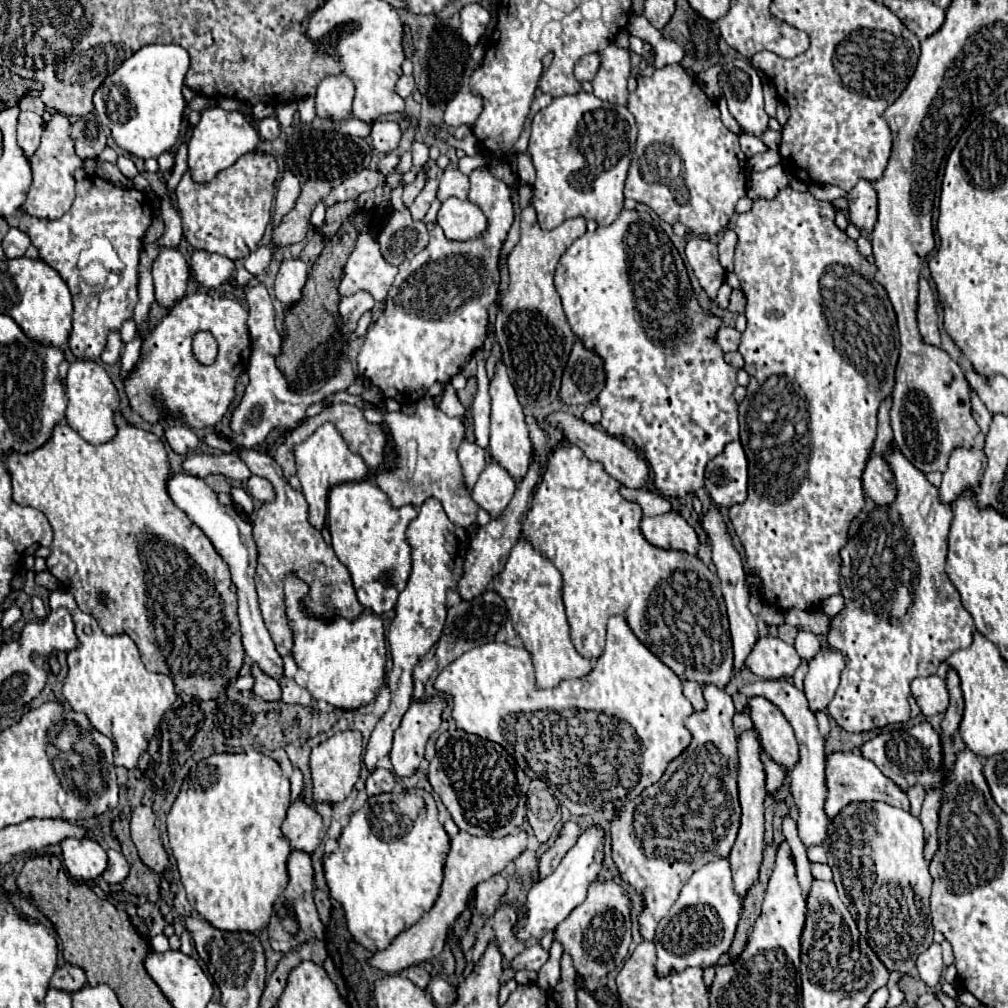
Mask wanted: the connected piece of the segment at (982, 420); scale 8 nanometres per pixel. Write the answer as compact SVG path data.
M971 390L971 406L973 406L973 410L971 410L971 414L973 414L973 418L975 418L975 422L979 424L979 428L981 428L981 432L983 434L987 434L987 430L989 430L989 424L991 424L991 418L993 418L993 414L983 406L983 402L979 400L979 396L977 396L977 392L975 390Z

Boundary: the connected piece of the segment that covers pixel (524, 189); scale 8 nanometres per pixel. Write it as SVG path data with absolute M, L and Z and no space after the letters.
M583 90L555 98L533 118L529 154L537 178L531 186L519 186L519 206L533 206L543 230L557 228L575 216L609 226L623 210L623 186L635 140L635 118L625 106L603 102Z

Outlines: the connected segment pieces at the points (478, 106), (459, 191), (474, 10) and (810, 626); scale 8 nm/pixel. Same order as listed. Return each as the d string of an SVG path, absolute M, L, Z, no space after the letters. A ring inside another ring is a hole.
M461 90L445 108L445 124L447 126L471 126L483 110L483 100L479 94L473 94L469 90Z
M445 170L443 176L441 176L437 198L441 202L447 200L449 196L465 200L467 194L469 194L469 178L465 174L461 174L459 170Z
M467 4L461 10L461 36L475 46L489 24L489 12L481 4Z
M789 610L785 614L785 622L799 630L809 630L820 637L824 637L829 630L829 617L823 612L809 613L801 612L801 610Z

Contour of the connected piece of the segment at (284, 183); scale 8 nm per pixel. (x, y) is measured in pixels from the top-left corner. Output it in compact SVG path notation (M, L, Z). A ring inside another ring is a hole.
M285 166L279 188L277 188L277 196L275 196L275 212L271 220L273 226L279 226L283 222L283 216L295 206L299 194L301 194L301 186L299 186L297 176Z

